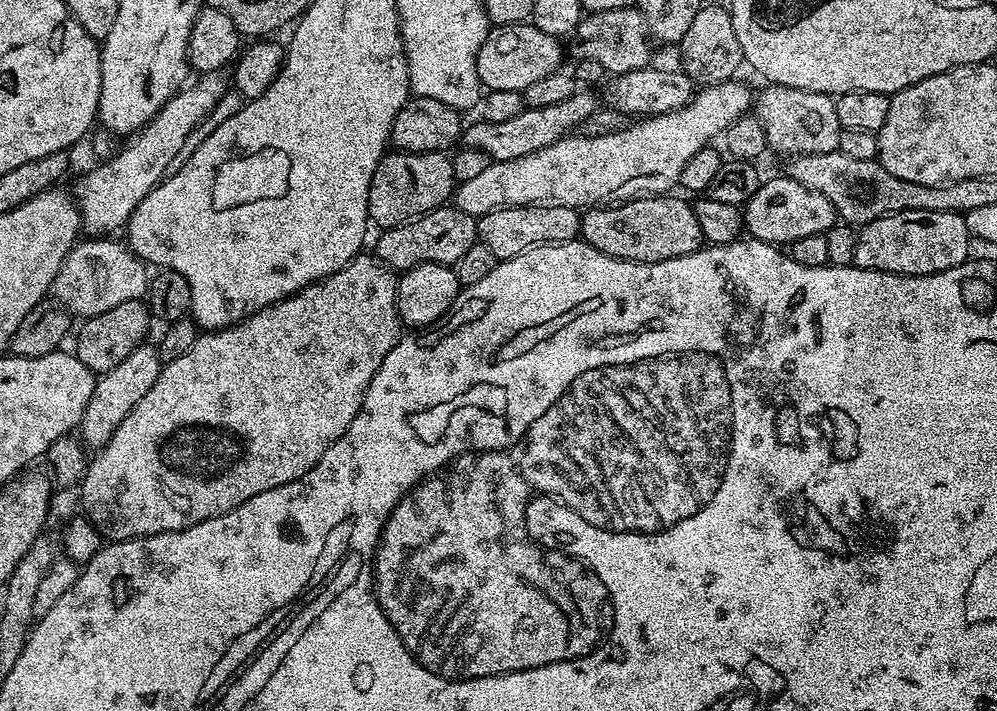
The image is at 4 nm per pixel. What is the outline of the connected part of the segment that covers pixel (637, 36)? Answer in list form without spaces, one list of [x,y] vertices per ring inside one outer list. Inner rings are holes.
[[[635,7],[587,13],[572,32],[570,43],[571,55],[573,52],[576,60],[598,62],[598,66],[602,66],[608,74],[647,68],[652,60],[652,52],[648,49],[648,27],[644,25],[644,19]]]

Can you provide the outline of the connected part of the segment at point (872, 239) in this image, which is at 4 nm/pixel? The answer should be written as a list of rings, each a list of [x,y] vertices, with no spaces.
[[[902,210],[863,225],[856,232],[856,249],[852,264],[899,276],[929,276],[969,259],[970,233],[959,212]]]

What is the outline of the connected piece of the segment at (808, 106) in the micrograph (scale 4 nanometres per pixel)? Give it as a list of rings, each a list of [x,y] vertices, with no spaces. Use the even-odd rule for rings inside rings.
[[[768,84],[761,92],[757,91],[754,96],[754,114],[758,122],[766,130],[766,142],[769,149],[774,153],[781,152],[784,158],[793,156],[805,156],[806,154],[826,154],[837,151],[840,147],[841,126],[838,122],[838,110],[836,101],[831,96],[821,92],[811,92],[801,88],[791,88],[781,84]]]

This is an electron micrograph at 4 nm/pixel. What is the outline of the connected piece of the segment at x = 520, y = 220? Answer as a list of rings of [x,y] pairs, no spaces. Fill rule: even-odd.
[[[523,204],[510,206],[502,210],[490,210],[490,214],[479,217],[476,221],[476,235],[479,243],[494,254],[499,262],[509,260],[528,252],[537,244],[564,244],[574,240],[580,234],[581,213],[570,206],[553,204]]]

